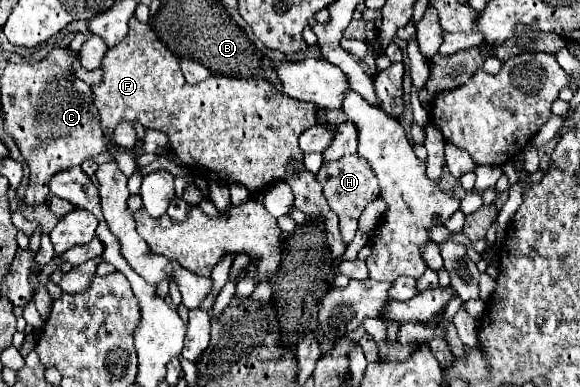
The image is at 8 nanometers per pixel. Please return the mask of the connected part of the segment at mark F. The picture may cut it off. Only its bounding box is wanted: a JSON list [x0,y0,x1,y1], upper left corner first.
[93,16,315,192]

